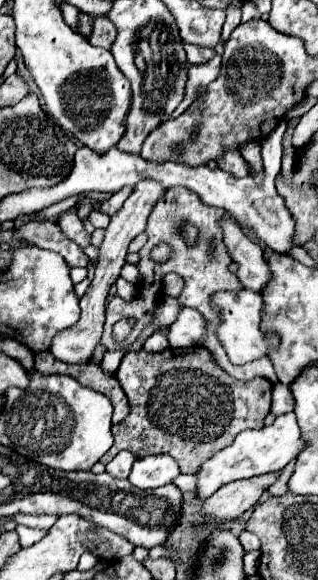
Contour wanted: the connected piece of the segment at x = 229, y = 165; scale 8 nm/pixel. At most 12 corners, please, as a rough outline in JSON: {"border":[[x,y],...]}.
{"border":[[229,150],[217,166],[233,176],[247,176],[239,150]]}

